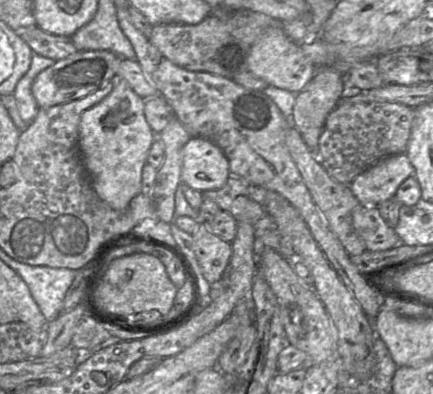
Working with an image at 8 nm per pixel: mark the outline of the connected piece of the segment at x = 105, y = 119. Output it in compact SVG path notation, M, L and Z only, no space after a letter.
M114 78L112 91L99 103L84 111L79 124L79 148L82 162L90 176L92 187L101 200L111 208L123 211L141 193L142 170L147 163L149 149L157 137L146 121L144 99L138 96L126 80Z

